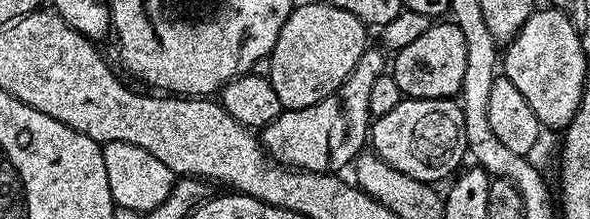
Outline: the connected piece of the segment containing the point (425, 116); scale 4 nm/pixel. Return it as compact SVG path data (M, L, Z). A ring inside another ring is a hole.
M404 98L390 113L378 116L369 128L370 140L385 162L391 165L391 171L400 175L408 175L420 183L434 184L434 179L447 175L465 155L467 138L465 137L465 121L463 108L454 98L449 99L408 99Z

